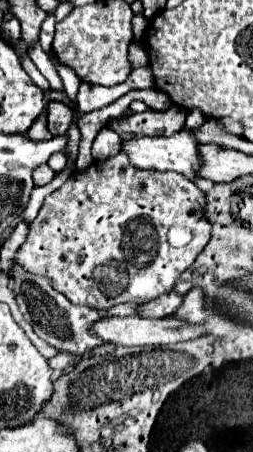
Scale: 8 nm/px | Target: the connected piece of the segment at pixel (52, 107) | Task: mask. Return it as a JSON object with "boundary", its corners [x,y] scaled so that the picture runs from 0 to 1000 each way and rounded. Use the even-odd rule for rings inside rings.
{"boundary":[[[190,223],[182,246],[190,246],[190,290],[221,299],[261,294],[269,281],[285,277],[292,246],[245,223]]]}

